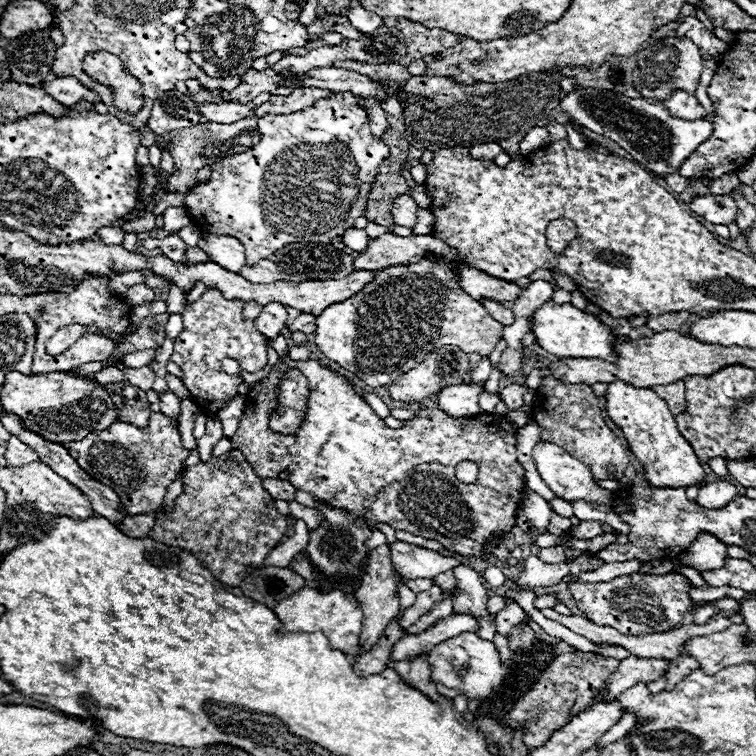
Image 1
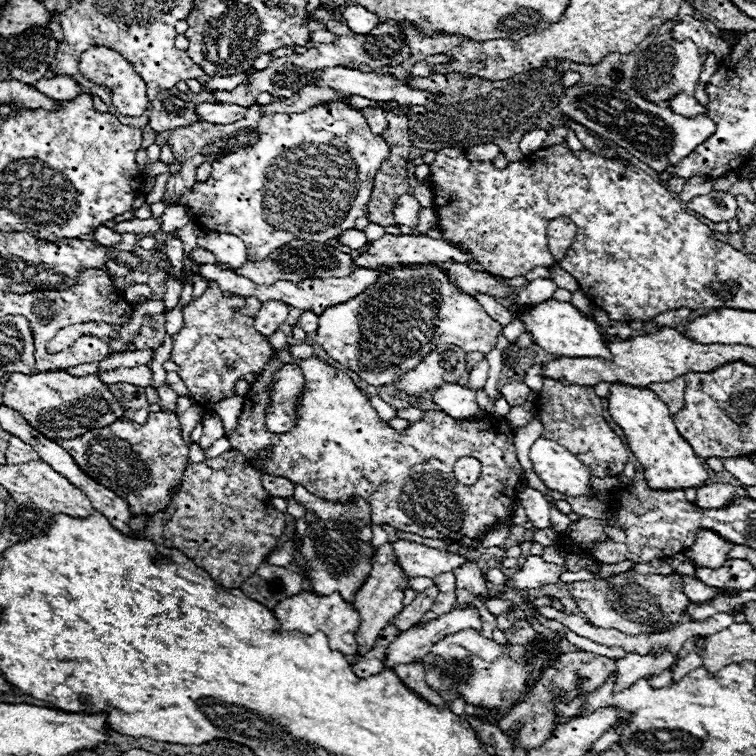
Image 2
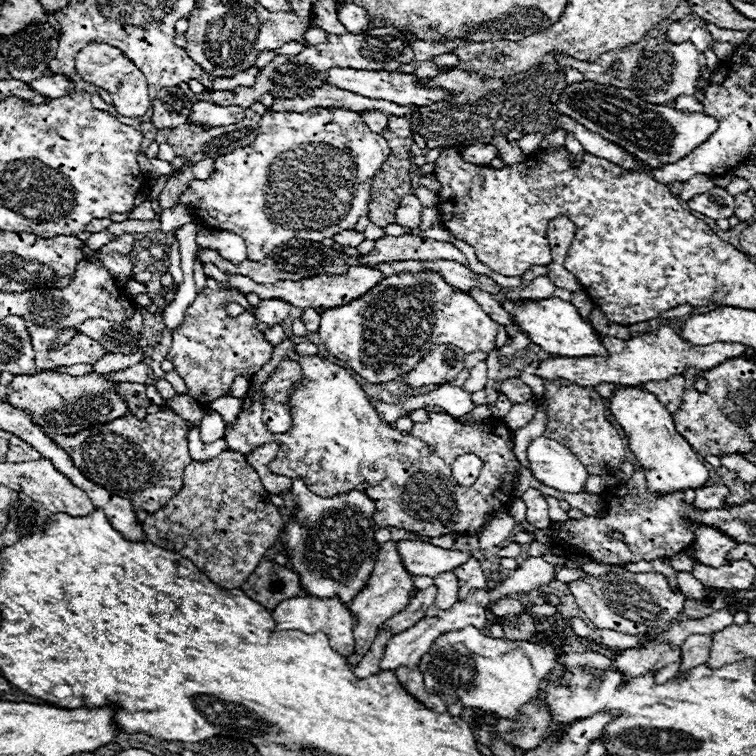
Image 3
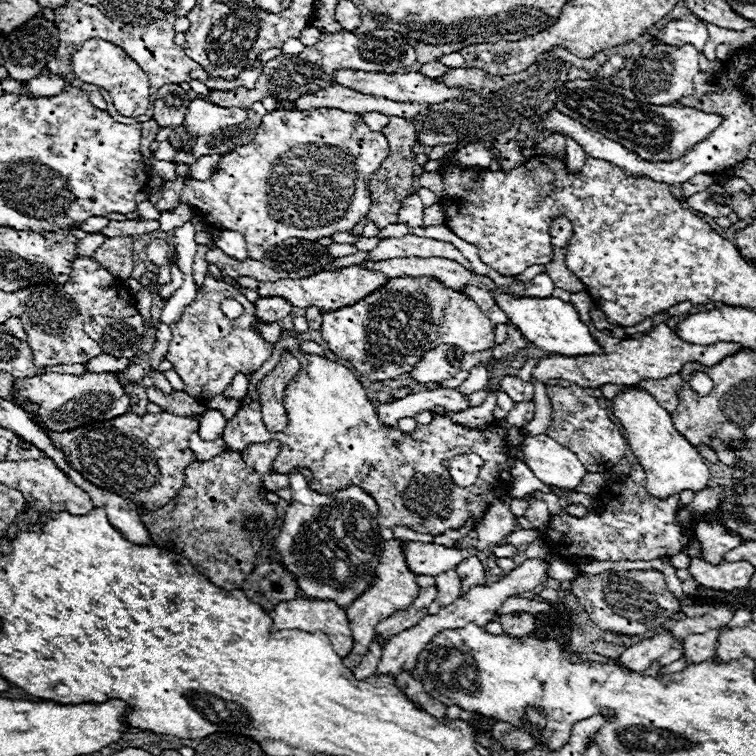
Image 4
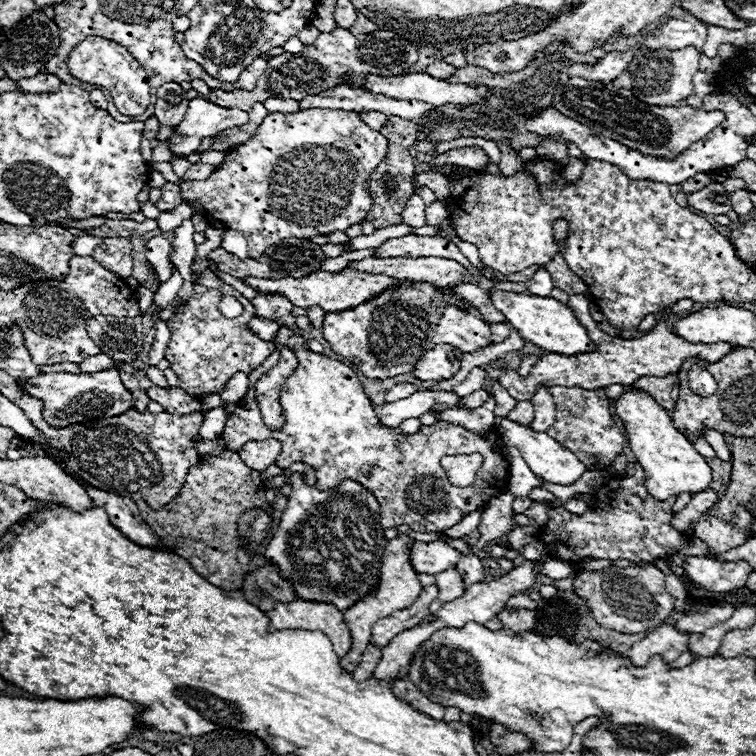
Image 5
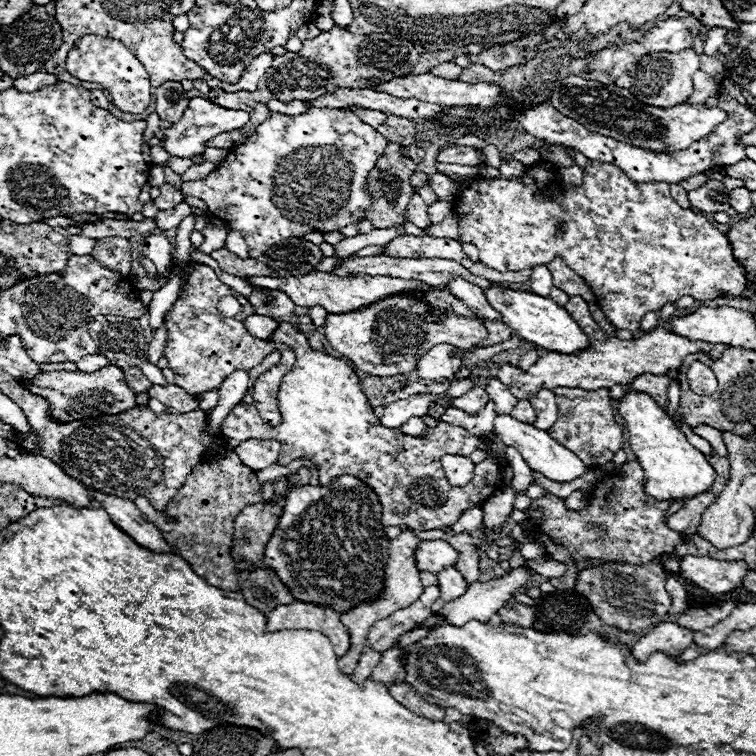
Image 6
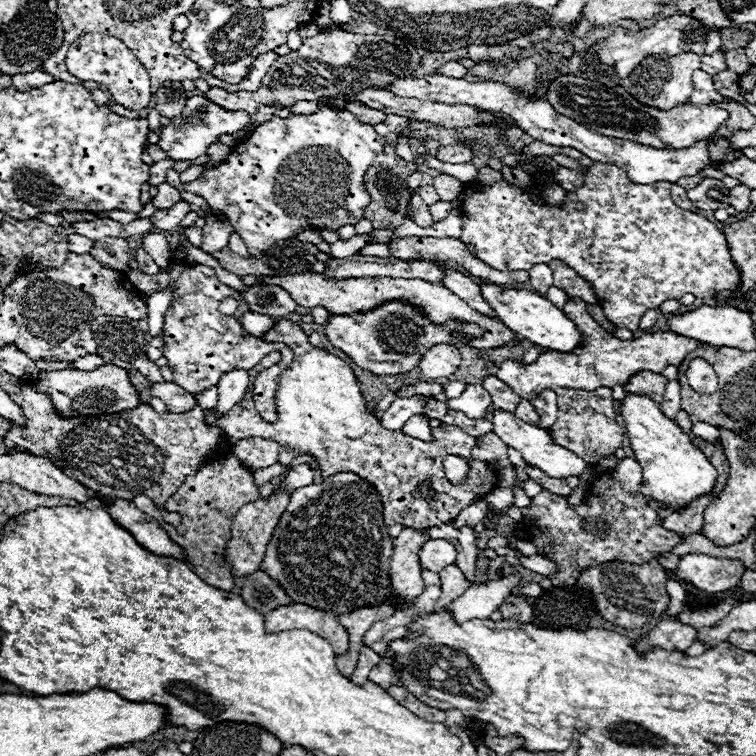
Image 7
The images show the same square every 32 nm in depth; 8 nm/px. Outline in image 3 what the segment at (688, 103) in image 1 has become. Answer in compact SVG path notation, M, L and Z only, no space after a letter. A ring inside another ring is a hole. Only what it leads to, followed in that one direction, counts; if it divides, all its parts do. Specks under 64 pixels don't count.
M680 96L676 100L676 108L680 108L680 110L692 110L692 112L702 112L702 104L698 102L696 96Z

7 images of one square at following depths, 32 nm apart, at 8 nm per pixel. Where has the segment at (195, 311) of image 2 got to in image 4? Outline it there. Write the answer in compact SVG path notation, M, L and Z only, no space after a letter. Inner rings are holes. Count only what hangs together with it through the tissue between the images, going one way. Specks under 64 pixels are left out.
M206 272L204 284L196 288L196 298L190 302L190 306L186 306L186 314L170 326L172 340L166 352L166 360L172 362L174 372L182 378L186 394L204 402L206 398L222 394L232 382L234 374L252 374L270 358L274 344L266 342L254 332L254 318L254 304L248 302L240 290L222 280L216 280ZM228 296L244 306L244 314L234 320L226 318L220 310L222 298Z

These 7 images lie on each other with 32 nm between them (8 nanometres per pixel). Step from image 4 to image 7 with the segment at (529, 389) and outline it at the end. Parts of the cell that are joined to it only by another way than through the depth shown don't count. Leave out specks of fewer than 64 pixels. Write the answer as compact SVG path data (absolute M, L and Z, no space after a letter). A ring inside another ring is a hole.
M572 298L572 302L564 306L564 314L568 314L568 318L576 322L576 328L580 328L580 334L584 338L582 346L576 346L572 352L546 350L536 358L536 362L526 364L526 366L520 360L504 360L498 366L496 376L504 384L508 384L512 390L516 390L520 398L532 400L542 390L556 390L556 388L576 388L576 390L586 390L586 392L596 390L600 386L612 388L616 384L628 382L628 378L640 370L652 370L660 374L670 364L680 366L684 356L700 344L696 340L680 338L672 332L654 332L654 334L644 334L634 340L620 340L612 336L610 332L606 332L604 328L600 328L592 320L592 316L586 310L586 304L580 298Z

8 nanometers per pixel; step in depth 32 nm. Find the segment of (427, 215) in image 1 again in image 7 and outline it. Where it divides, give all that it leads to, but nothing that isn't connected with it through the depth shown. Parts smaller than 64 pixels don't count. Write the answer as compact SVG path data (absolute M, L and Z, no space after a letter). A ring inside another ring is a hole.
M440 200L440 202L436 202L436 204L432 204L432 206L430 206L430 214L432 214L434 222L444 220L444 218L450 214L450 210L452 210L450 202L444 202L444 200Z

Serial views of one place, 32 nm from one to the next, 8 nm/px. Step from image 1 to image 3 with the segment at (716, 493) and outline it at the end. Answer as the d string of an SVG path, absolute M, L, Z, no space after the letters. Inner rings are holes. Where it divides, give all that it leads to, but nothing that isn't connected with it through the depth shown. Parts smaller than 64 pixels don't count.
M704 486L696 490L696 498L692 502L694 508L710 510L710 508L722 508L726 504L728 488L726 486Z

